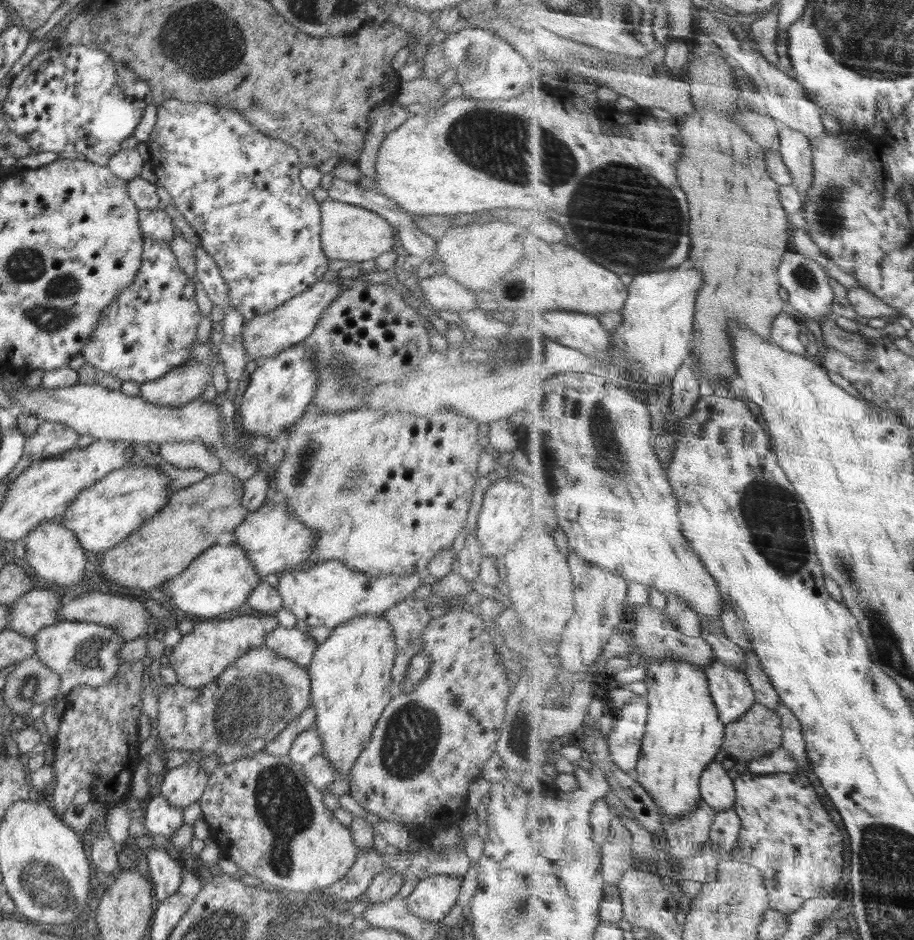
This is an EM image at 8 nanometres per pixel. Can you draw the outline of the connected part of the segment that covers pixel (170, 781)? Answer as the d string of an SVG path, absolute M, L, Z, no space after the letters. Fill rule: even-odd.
M191 751L191 756L189 761L180 766L165 770L164 781L160 786L166 800L182 810L199 800L209 777L207 769L201 765L201 760L207 759L206 756L198 751Z

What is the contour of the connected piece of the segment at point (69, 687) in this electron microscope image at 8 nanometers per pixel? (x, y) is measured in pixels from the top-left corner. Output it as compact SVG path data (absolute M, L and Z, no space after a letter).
M66 620L56 622L56 625L46 626L40 630L34 637L35 640L35 656L37 656L44 665L53 670L60 677L60 694L68 695L79 685L90 687L98 687L108 683L110 678L116 676L119 669L119 658L117 653L123 647L125 640L110 630L106 626L100 624L92 624L92 622L68 622Z

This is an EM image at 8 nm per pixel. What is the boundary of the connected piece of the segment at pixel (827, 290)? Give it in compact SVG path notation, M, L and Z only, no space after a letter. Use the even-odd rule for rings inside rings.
M792 249L784 257L779 272L782 285L789 293L788 303L804 314L805 318L815 319L822 325L826 319L835 319L837 317L832 312L832 302L836 298L834 288L830 286L828 273L816 260Z

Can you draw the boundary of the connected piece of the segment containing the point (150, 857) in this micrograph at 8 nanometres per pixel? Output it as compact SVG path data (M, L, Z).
M154 846L146 851L147 863L154 886L154 896L159 901L177 891L181 883L185 862L180 862L166 853L164 848Z

